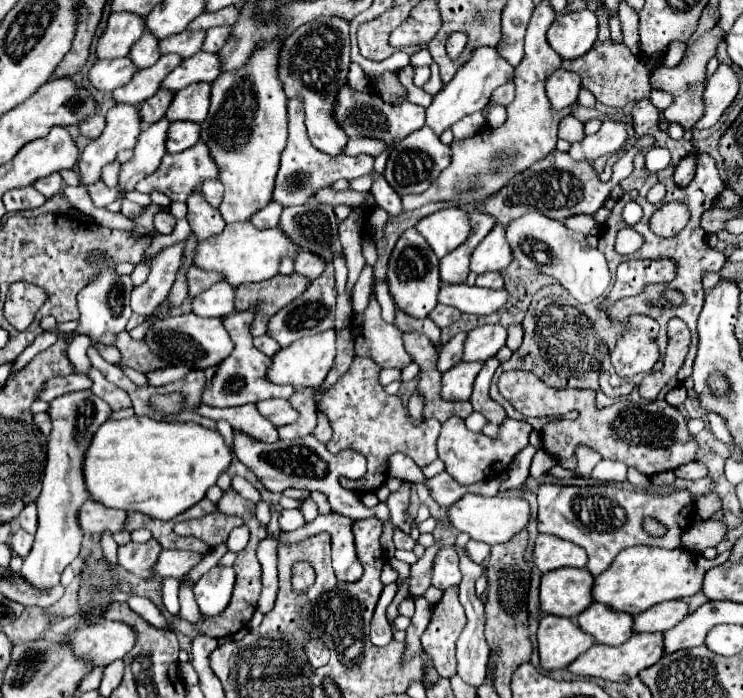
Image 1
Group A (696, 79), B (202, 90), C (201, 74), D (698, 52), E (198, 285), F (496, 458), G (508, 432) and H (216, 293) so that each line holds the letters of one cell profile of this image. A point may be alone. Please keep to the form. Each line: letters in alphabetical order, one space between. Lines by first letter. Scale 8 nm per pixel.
A D
B
C
E
F G
H

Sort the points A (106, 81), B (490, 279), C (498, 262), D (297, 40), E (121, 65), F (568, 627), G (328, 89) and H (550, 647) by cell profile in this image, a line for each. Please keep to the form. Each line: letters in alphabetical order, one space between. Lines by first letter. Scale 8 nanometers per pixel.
A E
B
C
D G
F H

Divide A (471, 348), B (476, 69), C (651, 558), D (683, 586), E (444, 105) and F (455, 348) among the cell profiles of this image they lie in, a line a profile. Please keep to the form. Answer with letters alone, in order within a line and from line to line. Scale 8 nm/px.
A
B E
C D
F

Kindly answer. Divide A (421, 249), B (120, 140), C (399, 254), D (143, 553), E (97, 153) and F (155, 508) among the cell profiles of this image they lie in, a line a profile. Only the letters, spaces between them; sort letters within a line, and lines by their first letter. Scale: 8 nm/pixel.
A C
B E
D
F

